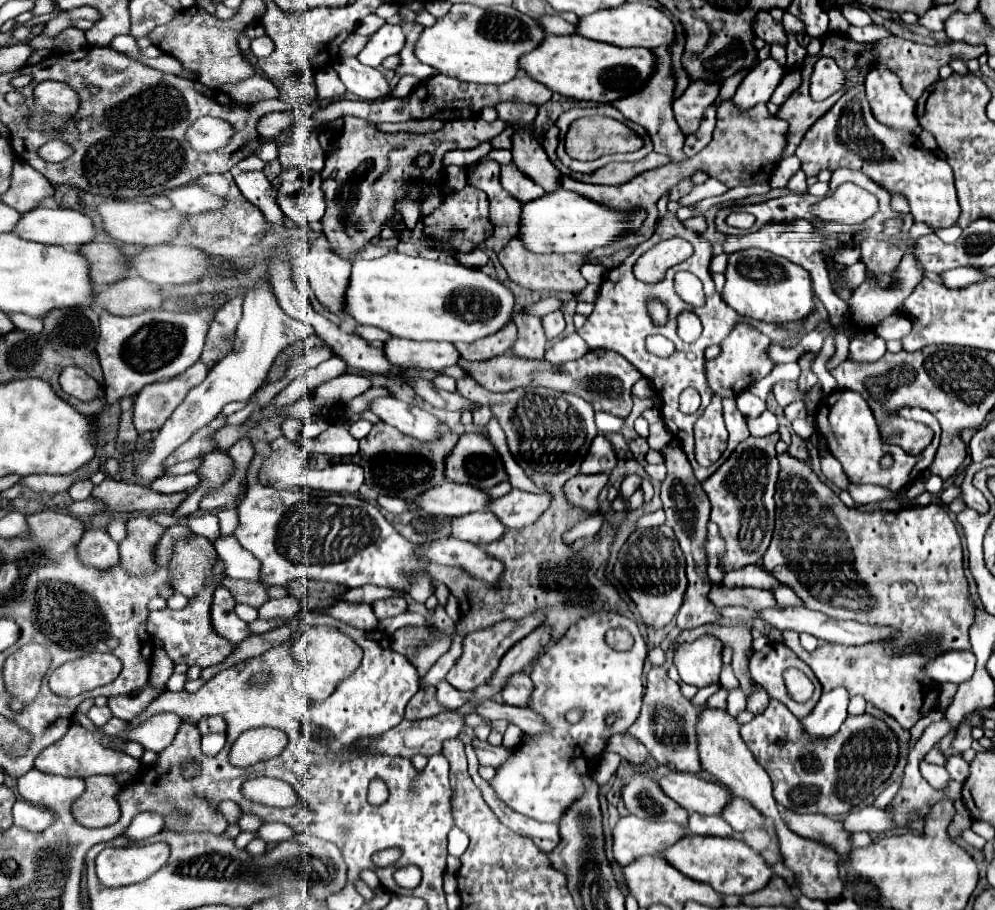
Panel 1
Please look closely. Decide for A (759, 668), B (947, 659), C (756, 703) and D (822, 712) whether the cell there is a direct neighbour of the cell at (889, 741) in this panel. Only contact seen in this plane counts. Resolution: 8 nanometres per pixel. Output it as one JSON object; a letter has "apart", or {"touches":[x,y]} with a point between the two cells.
{"A":{"touches":[785,706]},"B":"apart","C":{"touches":[765,709]},"D":{"touches":[821,737]}}

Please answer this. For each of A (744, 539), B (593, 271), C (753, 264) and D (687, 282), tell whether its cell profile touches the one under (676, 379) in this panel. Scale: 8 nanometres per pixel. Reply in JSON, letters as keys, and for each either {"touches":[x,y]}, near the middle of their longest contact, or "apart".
{"A":{"touches":[725,459]},"B":{"touches":[603,278]},"C":{"touches":[731,307]},"D":{"touches":[681,297]}}

